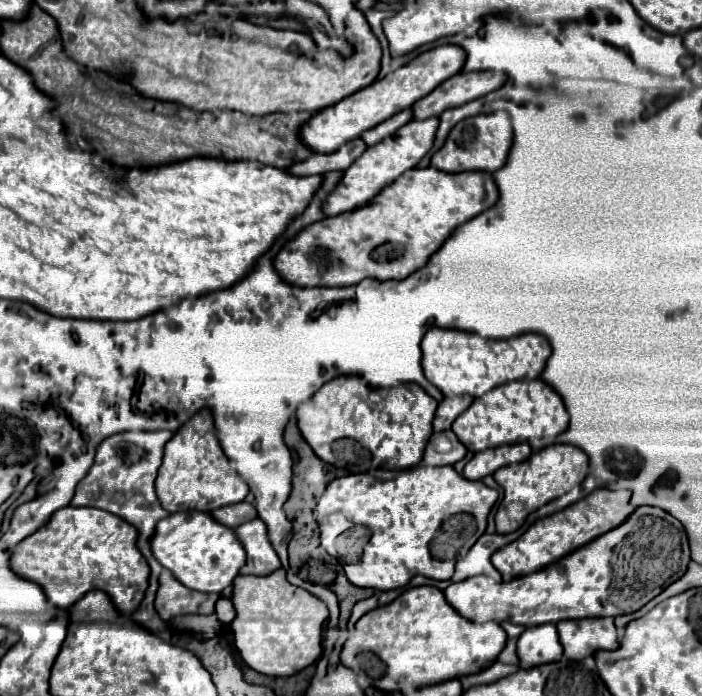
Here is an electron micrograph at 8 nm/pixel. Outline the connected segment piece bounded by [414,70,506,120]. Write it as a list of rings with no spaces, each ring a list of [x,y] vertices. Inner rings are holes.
[[[460,72],[454,78],[442,82],[436,90],[414,104],[414,120],[424,120],[430,116],[440,116],[446,108],[466,104],[476,100],[506,82],[502,72]]]

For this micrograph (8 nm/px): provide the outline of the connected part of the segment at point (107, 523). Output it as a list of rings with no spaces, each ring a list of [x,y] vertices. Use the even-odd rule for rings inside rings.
[[[66,506],[54,512],[46,526],[42,526],[40,530],[36,530],[32,536],[28,536],[16,546],[10,558],[10,566],[16,574],[40,584],[46,598],[54,606],[70,608],[86,592],[104,590],[112,598],[118,612],[124,616],[130,616],[138,608],[138,604],[144,600],[144,592],[148,588],[148,578],[150,578],[150,566],[140,554],[140,548],[136,546],[136,542],[138,542],[138,530],[132,524],[124,522],[122,518],[116,518],[106,510]]]

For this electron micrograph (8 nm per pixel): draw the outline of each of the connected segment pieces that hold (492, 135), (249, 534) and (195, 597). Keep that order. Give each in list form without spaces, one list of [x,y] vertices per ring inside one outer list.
[[[494,112],[494,114],[478,114],[458,122],[448,140],[440,150],[434,152],[430,166],[444,170],[444,172],[464,172],[464,170],[486,170],[494,172],[500,164],[506,162],[508,150],[512,146],[512,120],[508,112]]]
[[[260,518],[236,528],[236,536],[248,554],[248,560],[246,560],[244,568],[240,570],[240,574],[268,576],[274,570],[282,568],[282,562],[276,556],[276,552],[272,550],[272,544],[268,542],[266,532],[268,532],[266,524]]]
[[[172,572],[160,574],[160,586],[156,592],[156,612],[162,620],[170,620],[180,614],[214,614],[214,604],[220,594],[202,594],[186,588],[174,578]]]

